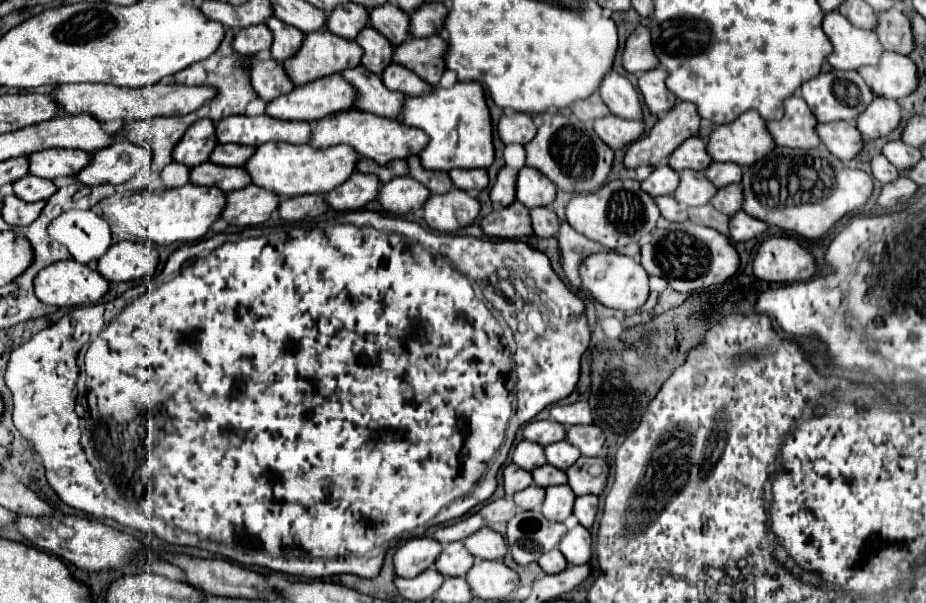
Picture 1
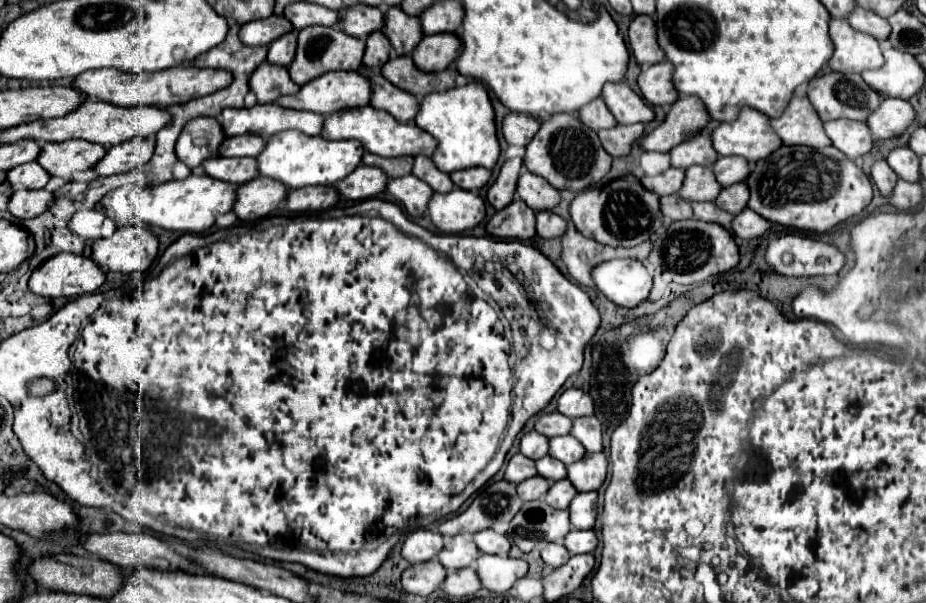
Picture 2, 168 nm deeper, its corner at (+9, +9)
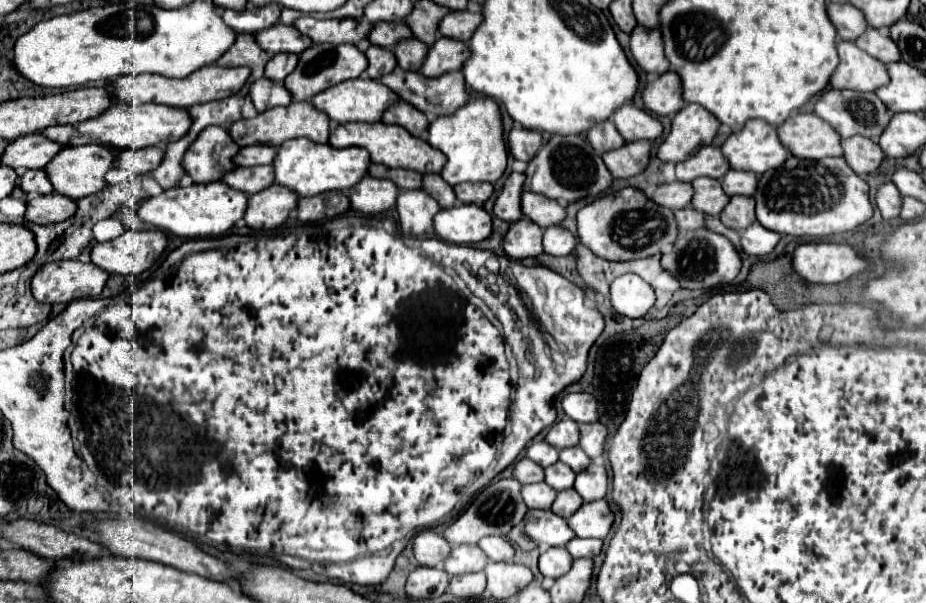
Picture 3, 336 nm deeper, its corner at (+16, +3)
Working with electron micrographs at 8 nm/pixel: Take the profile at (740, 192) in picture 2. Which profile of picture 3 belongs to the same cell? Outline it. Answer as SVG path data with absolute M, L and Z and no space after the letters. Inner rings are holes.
M732 196L730 204L722 210L720 220L726 228L732 230L746 230L748 226L752 226L756 222L756 214L754 214L754 198L750 196Z

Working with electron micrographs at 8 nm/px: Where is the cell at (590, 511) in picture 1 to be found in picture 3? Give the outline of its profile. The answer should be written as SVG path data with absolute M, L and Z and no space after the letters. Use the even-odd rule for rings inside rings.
M606 500L584 502L576 514L568 518L570 528L576 532L578 538L606 538L612 524L614 512L610 510Z

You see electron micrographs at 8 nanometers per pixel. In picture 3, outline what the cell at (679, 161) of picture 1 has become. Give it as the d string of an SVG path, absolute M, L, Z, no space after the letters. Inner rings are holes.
M704 146L696 154L692 154L688 160L676 164L676 178L680 182L692 182L700 176L710 178L724 178L730 170L730 164L720 148L716 146Z

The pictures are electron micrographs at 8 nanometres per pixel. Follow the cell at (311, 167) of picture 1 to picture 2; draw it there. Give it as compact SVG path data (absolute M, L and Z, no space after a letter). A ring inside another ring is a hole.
M283 130L267 138L263 152L257 156L257 172L273 178L287 188L303 188L315 184L335 184L349 176L363 156L363 146L357 140L323 140L321 136L307 136L295 130Z

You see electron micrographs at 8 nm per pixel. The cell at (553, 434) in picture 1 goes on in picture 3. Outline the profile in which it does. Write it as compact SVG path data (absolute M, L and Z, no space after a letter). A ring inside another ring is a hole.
M564 418L560 422L554 422L554 426L546 434L546 442L552 444L558 450L576 446L580 442L580 430L578 422L572 422L570 418Z

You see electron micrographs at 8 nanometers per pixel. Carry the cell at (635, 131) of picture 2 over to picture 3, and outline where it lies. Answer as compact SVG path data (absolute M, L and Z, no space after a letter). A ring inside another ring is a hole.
M648 140L628 142L620 150L606 152L602 158L614 178L628 180L646 170L646 166L650 162L650 148L652 146Z

